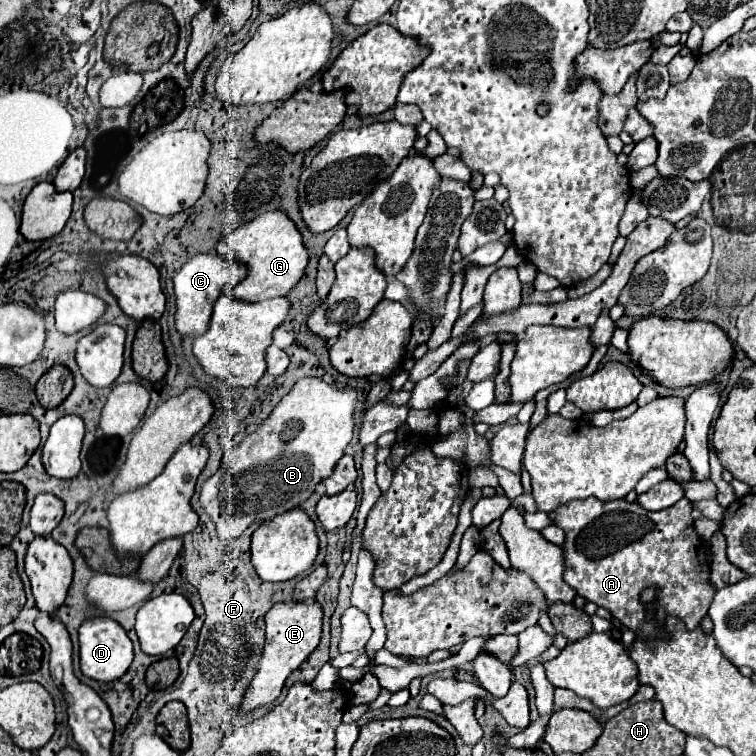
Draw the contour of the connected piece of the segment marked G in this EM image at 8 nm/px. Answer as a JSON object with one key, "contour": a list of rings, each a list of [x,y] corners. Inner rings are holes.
{"contour":[[[269,210],[265,214],[259,214],[251,222],[243,224],[231,234],[229,242],[221,242],[217,246],[217,252],[249,266],[247,278],[237,286],[233,286],[231,296],[251,302],[287,296],[287,292],[301,280],[309,264],[303,236],[297,230],[295,222],[291,222],[291,218],[283,210]]]}

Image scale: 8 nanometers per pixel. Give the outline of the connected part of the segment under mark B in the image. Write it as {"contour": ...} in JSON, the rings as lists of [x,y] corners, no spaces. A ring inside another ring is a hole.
{"contour":[[[301,378],[301,380],[293,386],[293,390],[279,402],[279,406],[275,406],[273,414],[271,414],[253,434],[249,434],[239,446],[233,448],[231,444],[223,444],[223,462],[221,462],[221,468],[219,468],[219,472],[213,474],[213,476],[203,484],[203,488],[201,488],[201,504],[203,504],[203,508],[207,510],[207,514],[211,516],[211,520],[215,522],[219,536],[221,536],[223,540],[231,542],[231,540],[235,540],[249,524],[269,520],[269,518],[275,516],[275,514],[281,514],[281,512],[285,512],[285,510],[289,510],[289,508],[295,508],[295,506],[301,506],[301,504],[313,494],[315,486],[317,486],[323,478],[327,478],[327,476],[333,474],[337,462],[345,456],[345,448],[347,448],[347,446],[351,444],[351,440],[353,440],[353,412],[355,412],[355,406],[357,406],[357,390],[355,390],[355,388],[341,388],[341,390],[337,390],[337,388],[329,386],[327,382],[323,382],[321,378]]]}

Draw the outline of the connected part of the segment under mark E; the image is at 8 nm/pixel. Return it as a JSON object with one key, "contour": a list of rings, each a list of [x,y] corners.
{"contour":[[[279,602],[275,604],[267,614],[265,614],[265,648],[263,648],[263,658],[259,662],[259,670],[249,684],[245,698],[243,698],[243,712],[249,712],[253,708],[259,708],[263,704],[273,702],[281,690],[285,680],[289,678],[291,672],[295,672],[317,648],[321,640],[321,620],[323,620],[323,610],[319,602],[307,604],[307,602]]]}

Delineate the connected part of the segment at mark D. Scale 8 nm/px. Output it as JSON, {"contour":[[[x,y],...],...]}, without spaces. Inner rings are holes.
{"contour":[[[107,616],[87,618],[79,628],[79,650],[81,650],[81,672],[99,682],[117,680],[127,672],[133,660],[133,644],[119,622]]]}

